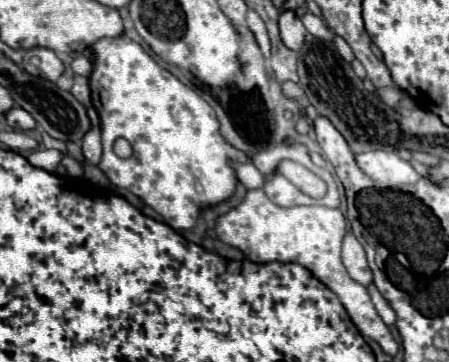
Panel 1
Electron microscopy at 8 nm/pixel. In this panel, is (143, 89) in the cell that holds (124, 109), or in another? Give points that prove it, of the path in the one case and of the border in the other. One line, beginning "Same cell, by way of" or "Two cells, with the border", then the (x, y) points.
Same cell, by way of (134, 99)

